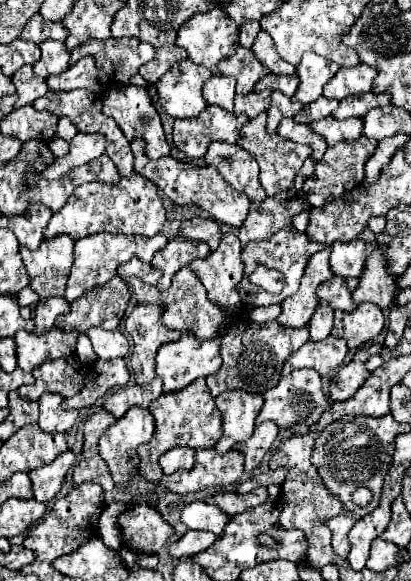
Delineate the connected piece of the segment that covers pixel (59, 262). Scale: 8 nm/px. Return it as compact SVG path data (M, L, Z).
M58 236L46 240L36 250L20 248L26 272L30 276L30 288L40 298L64 296L66 280L74 262L74 240Z

